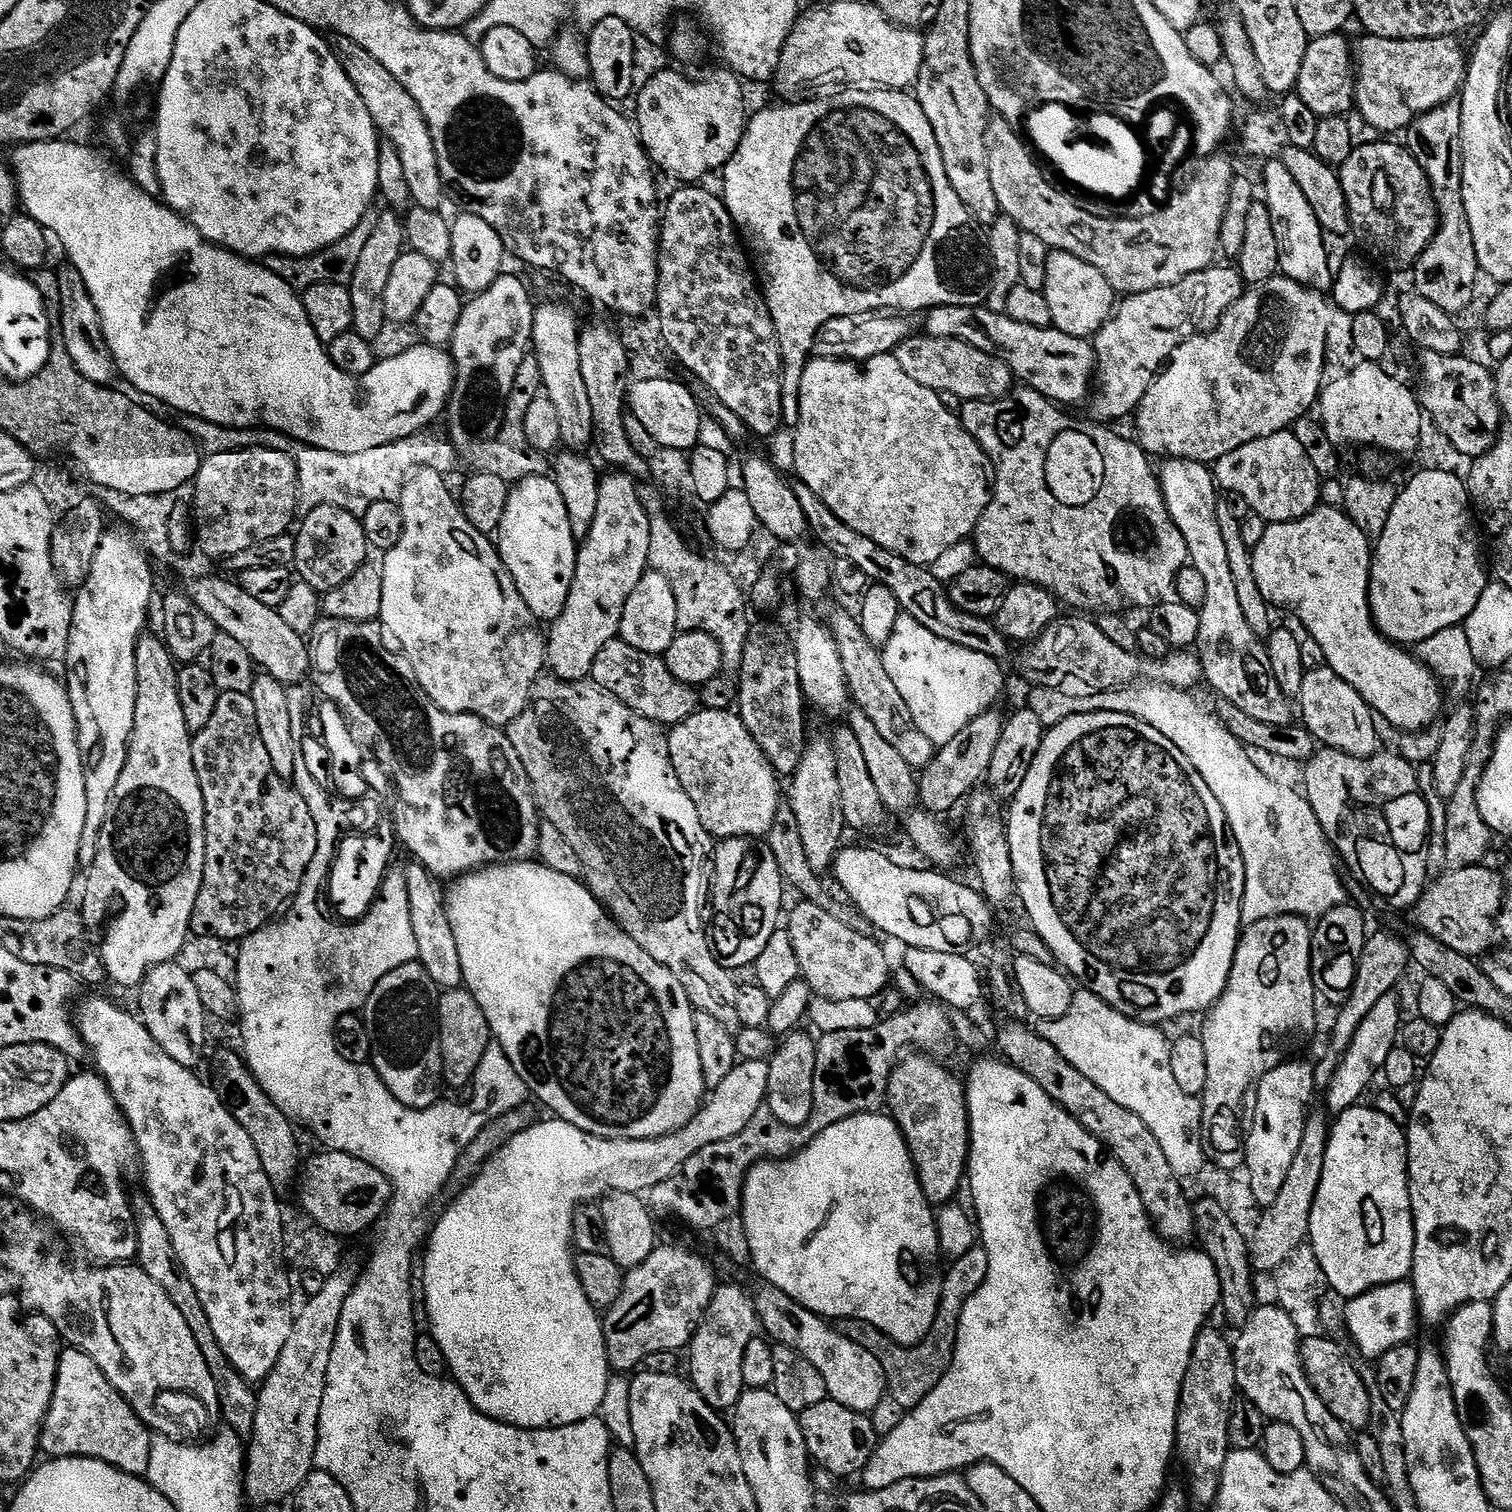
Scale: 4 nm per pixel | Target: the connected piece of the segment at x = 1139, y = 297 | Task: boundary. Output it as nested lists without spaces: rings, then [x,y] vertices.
[[[1213,266],[1174,286],[1125,295],[1094,337],[1096,368],[1091,419],[1104,422],[1100,420],[1131,417],[1158,373],[1172,359],[1174,350],[1193,336],[1214,331],[1228,307],[1241,300],[1245,291],[1239,267]]]

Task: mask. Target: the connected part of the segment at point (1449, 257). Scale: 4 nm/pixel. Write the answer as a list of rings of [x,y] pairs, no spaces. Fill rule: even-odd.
[[[1456,98],[1433,112],[1419,116],[1406,129],[1406,136],[1409,136],[1406,141],[1407,150],[1419,160],[1421,168],[1426,170],[1430,196],[1438,217],[1436,235],[1414,265],[1414,292],[1415,295],[1434,302],[1438,310],[1453,318],[1459,317],[1459,312],[1464,312],[1471,306],[1472,299],[1476,296],[1476,276],[1481,275],[1478,258],[1474,254],[1474,234],[1470,234],[1470,222],[1466,218],[1466,202],[1462,202],[1461,134],[1460,102]],[[1419,136],[1433,136],[1433,140],[1419,140]]]

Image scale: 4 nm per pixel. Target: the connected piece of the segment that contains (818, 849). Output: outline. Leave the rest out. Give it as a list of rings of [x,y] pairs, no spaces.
[[[805,755],[795,776],[791,777],[792,789],[787,789],[786,796],[793,808],[794,817],[798,820],[799,833],[802,836],[802,845],[805,846],[806,856],[810,866],[818,874],[833,867],[837,853],[842,848],[840,839],[846,833],[844,815],[840,805],[840,791],[836,777],[836,762],[831,755]]]

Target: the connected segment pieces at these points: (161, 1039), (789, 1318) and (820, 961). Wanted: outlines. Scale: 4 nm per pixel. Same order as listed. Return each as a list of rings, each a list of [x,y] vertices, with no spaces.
[[[177,961],[160,963],[145,972],[143,982],[137,985],[138,1011],[145,1031],[148,1031],[157,1047],[169,1059],[187,1060],[198,1055],[206,1040],[208,1014],[200,1000],[198,988],[191,971]]]
[[[764,1286],[760,1293],[755,1294],[754,1305],[759,1327],[768,1331],[767,1339],[801,1355],[822,1374],[826,1380],[827,1399],[865,1414],[872,1414],[886,1400],[885,1361],[874,1358],[868,1350],[844,1337],[825,1317],[804,1308],[781,1288],[771,1286]]]
[[[800,902],[800,905],[798,905],[797,908],[793,910],[792,917],[789,918],[788,923],[786,920],[786,929],[790,938],[792,939],[794,952],[796,952],[797,960],[800,963],[800,976],[803,978],[808,987],[812,989],[813,993],[815,993],[817,997],[820,997],[823,1000],[831,1001],[840,999],[864,999],[871,1002],[875,1001],[875,996],[878,995],[879,992],[887,986],[887,984],[888,986],[890,984],[890,968],[888,972],[888,956],[886,953],[884,953],[883,946],[880,945],[878,941],[872,940],[873,937],[871,935],[864,935],[860,932],[856,932],[855,929],[852,928],[851,923],[844,922],[843,924],[843,922],[840,921],[834,913],[827,912],[824,907],[825,905],[823,903]]]

